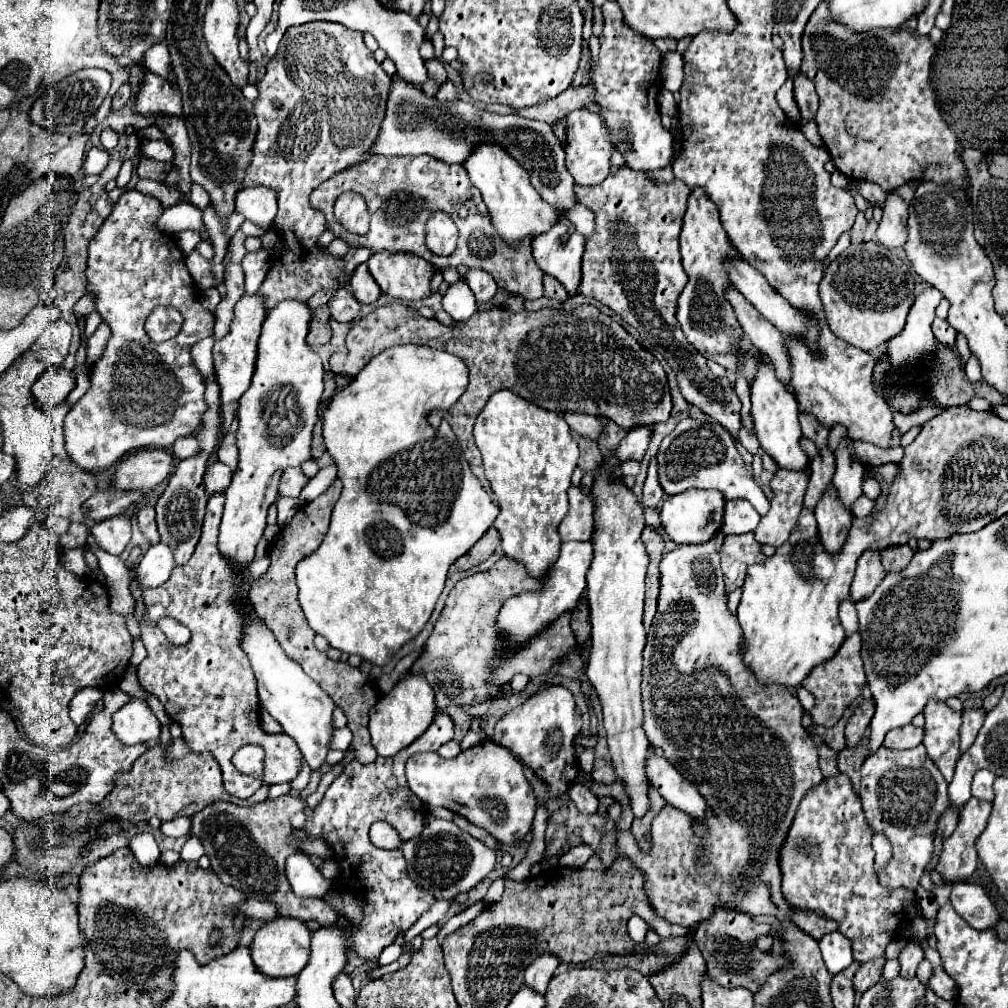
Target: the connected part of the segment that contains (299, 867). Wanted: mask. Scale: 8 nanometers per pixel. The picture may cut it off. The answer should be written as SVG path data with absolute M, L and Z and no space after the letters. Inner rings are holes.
M305 853L289 855L285 871L295 895L323 897L323 893L331 887L331 883L325 881L321 871L311 863L311 859Z

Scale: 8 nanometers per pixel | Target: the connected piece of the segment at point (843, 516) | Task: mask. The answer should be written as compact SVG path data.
M833 485L825 491L815 509L817 529L821 543L829 555L837 555L847 541L847 531L851 529L851 515L839 503Z

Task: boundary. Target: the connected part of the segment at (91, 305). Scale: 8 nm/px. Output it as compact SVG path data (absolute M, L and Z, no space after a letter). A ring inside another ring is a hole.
M85 293L73 307L75 315L89 315L93 311L95 311L95 295L91 295L91 293Z

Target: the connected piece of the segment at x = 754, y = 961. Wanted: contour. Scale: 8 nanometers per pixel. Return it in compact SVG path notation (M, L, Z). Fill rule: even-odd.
M719 905L715 907L711 919L697 925L693 939L707 961L707 975L711 975L715 983L723 987L745 987L751 993L757 993L759 987L767 981L767 977L775 973L775 969L781 969L789 963L785 955L773 955L771 951L751 953L757 947L757 939L771 933L773 933L771 925L753 923L753 917L749 917L747 913Z

